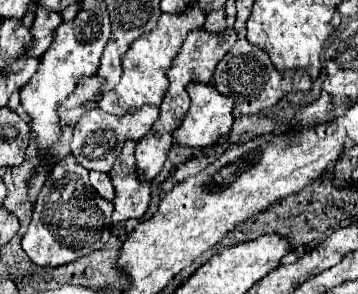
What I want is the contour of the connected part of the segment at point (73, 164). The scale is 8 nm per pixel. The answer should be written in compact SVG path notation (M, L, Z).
M66 157L60 159L50 171L50 177L36 199L30 227L22 237L22 249L32 263L56 267L102 249L110 239L110 227L112 201L106 201L96 193L88 181L88 171L74 157Z

